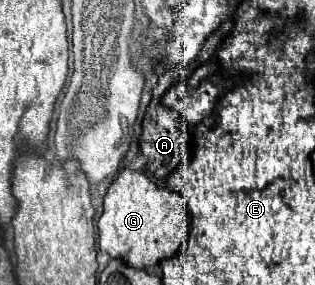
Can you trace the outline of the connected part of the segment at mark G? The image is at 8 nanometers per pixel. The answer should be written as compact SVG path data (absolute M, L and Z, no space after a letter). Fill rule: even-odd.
M121 170L121 174L111 182L103 196L103 214L97 220L99 232L99 250L107 252L111 258L121 258L125 264L135 268L151 268L161 260L173 258L175 252L183 246L189 232L189 212L183 204L183 198L177 192L161 190L149 176L135 170Z

